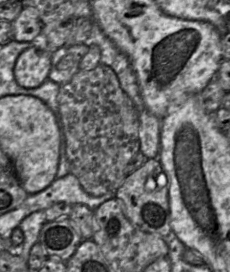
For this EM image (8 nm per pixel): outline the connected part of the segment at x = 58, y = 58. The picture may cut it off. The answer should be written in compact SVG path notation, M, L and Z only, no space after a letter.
M85 43L62 46L52 50L51 69L48 78L60 86L69 82L73 75L80 70L80 61L88 50L89 46Z

